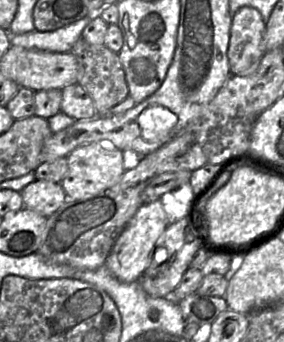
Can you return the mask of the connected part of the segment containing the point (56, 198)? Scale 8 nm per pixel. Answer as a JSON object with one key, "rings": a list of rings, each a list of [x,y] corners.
{"rings":[[[35,180],[20,194],[25,208],[45,217],[52,215],[68,199],[60,183],[45,180]]]}

